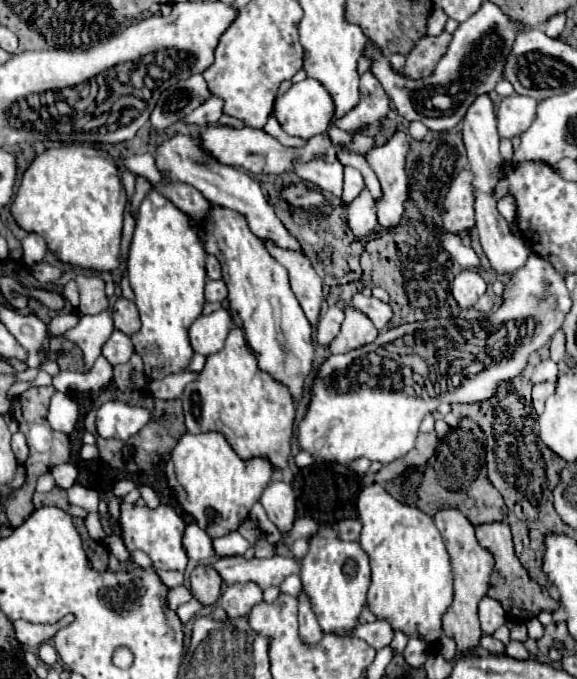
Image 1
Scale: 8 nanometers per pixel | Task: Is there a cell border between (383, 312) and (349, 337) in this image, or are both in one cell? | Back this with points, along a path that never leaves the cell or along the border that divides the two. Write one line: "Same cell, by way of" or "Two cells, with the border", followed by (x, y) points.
Two cells, with the border (344, 305), (357, 308), (359, 311), (365, 313), (365, 315), (367, 315), (367, 317), (371, 319), (373, 325), (379, 331)

